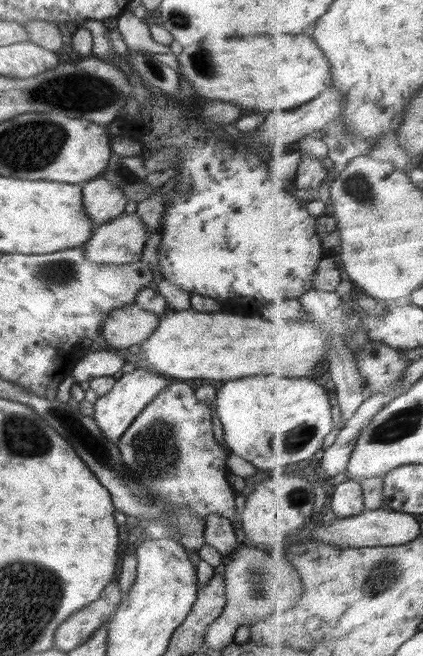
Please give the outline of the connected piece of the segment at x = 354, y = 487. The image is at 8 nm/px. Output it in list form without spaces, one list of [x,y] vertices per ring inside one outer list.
[[[350,479],[337,486],[333,494],[333,512],[338,517],[354,517],[367,510],[363,484]]]

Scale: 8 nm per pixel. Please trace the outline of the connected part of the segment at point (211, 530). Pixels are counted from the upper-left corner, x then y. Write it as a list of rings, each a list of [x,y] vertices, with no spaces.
[[[208,514],[203,524],[205,544],[212,546],[224,560],[227,560],[227,557],[239,547],[230,522],[218,514]]]

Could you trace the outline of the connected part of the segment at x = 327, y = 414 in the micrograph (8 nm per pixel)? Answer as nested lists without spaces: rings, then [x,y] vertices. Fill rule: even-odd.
[[[248,376],[227,380],[215,390],[215,403],[224,431],[224,442],[230,454],[242,458],[251,468],[264,472],[268,472],[270,468],[276,468],[280,472],[308,469],[323,453],[324,440],[334,430],[334,408],[326,388],[306,377]]]

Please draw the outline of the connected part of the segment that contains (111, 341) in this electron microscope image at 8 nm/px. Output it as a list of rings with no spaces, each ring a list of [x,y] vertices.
[[[134,303],[126,304],[108,313],[102,324],[101,335],[109,346],[125,352],[133,344],[142,344],[154,332],[158,321],[160,316],[154,312],[146,312],[146,309]]]

